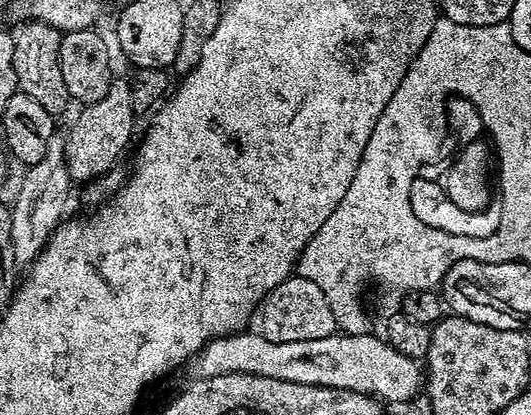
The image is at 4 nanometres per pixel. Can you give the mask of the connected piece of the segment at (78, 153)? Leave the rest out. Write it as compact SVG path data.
M116 76L101 99L84 104L80 109L83 110L76 115L67 133L67 142L62 142L61 148L67 176L72 182L86 183L112 168L116 164L115 159L131 139L137 114L133 111L130 80L126 76Z

